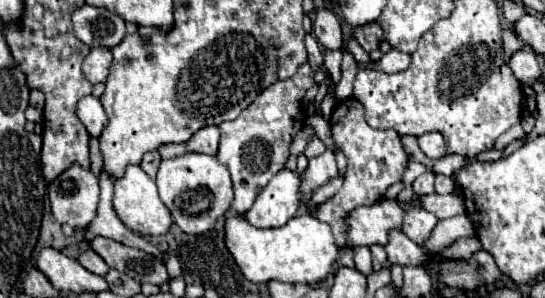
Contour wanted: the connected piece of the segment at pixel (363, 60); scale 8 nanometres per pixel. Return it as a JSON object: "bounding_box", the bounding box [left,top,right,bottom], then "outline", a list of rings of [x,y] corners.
{"bounding_box":[347,39,371,65],"outline":[[[351,39],[351,41],[349,41],[347,49],[353,53],[353,57],[355,57],[361,65],[369,65],[369,61],[371,61],[371,59],[369,59],[369,53],[367,53],[367,51],[365,51],[365,49],[355,41],[355,39]]]}

